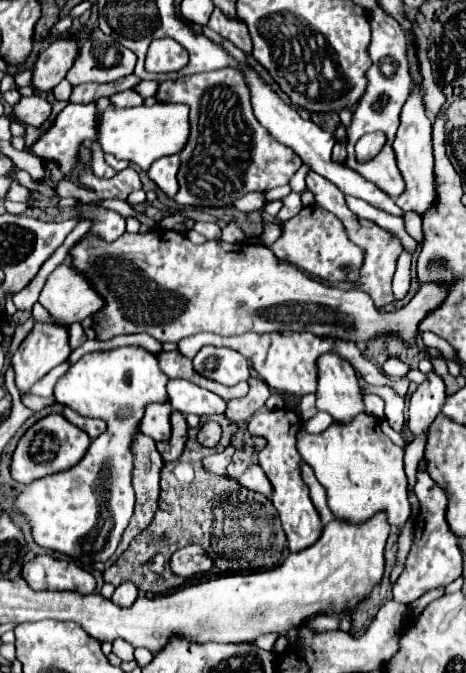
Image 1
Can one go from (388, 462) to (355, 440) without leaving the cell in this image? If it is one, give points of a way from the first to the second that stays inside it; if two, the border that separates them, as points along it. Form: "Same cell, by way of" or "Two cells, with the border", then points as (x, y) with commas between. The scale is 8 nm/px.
Same cell, by way of (371, 451)

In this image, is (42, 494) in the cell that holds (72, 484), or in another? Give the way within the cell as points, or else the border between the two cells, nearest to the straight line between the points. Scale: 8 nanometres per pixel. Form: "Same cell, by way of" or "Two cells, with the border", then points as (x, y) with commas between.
Same cell, by way of (57, 495), (46, 502)

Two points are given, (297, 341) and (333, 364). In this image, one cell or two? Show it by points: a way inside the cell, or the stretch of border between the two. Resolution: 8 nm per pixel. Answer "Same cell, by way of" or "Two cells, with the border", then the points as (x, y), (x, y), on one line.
Two cells, with the border (315, 394), (318, 382), (315, 362), (316, 357), (319, 357), (320, 353), (334, 350), (336, 353), (339, 353), (339, 356), (347, 359), (357, 372)

